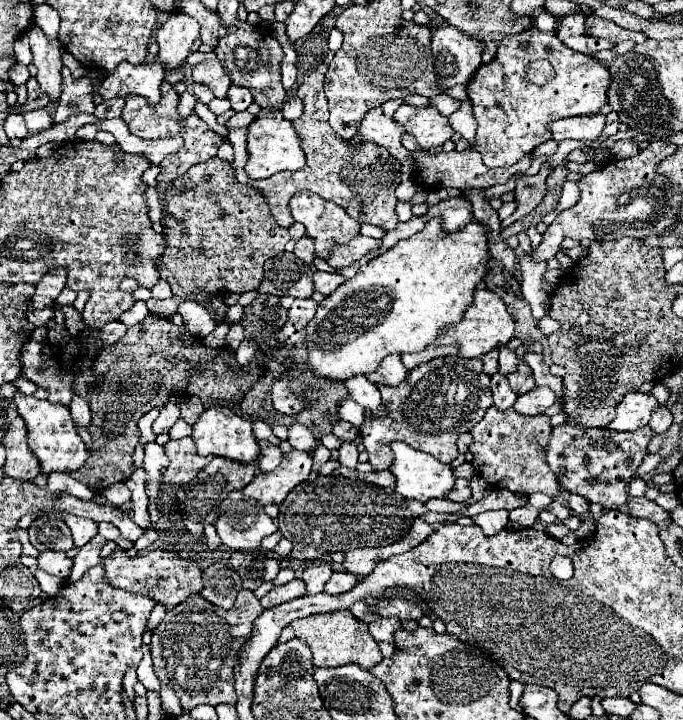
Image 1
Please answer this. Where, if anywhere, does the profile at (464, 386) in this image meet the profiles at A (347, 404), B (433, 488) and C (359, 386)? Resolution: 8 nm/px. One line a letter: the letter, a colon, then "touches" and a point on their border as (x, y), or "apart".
A: touches (363, 419)
B: touches (413, 448)
C: touches (382, 404)

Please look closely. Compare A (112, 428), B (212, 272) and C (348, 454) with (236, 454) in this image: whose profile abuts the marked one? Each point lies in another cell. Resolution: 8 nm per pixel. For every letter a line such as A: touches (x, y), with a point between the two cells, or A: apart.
A: touches (219, 405)
B: apart
C: apart

